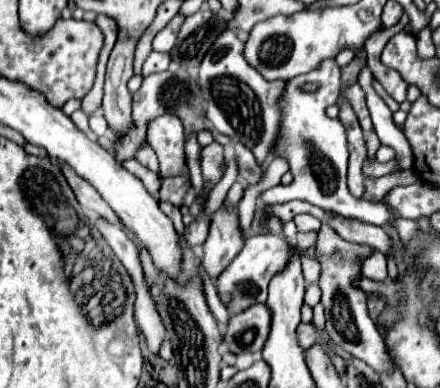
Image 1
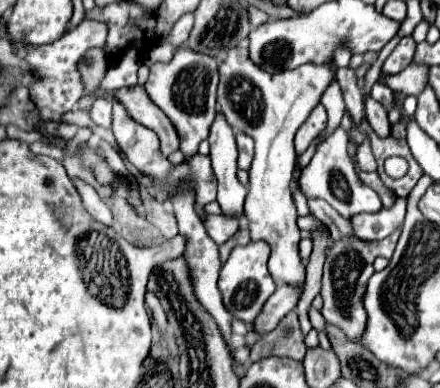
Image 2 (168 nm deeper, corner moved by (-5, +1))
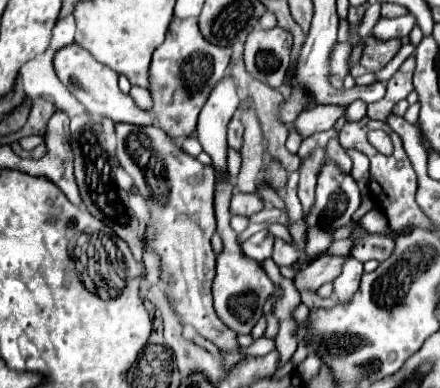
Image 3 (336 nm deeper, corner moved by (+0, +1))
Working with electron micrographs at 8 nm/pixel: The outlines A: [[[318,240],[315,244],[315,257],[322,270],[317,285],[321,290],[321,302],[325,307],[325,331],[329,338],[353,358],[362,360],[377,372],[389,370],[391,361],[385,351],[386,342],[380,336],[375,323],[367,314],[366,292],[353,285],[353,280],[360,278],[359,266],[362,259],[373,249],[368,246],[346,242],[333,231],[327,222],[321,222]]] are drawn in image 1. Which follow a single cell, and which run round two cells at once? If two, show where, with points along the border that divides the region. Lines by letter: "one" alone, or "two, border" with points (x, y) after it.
A: one

